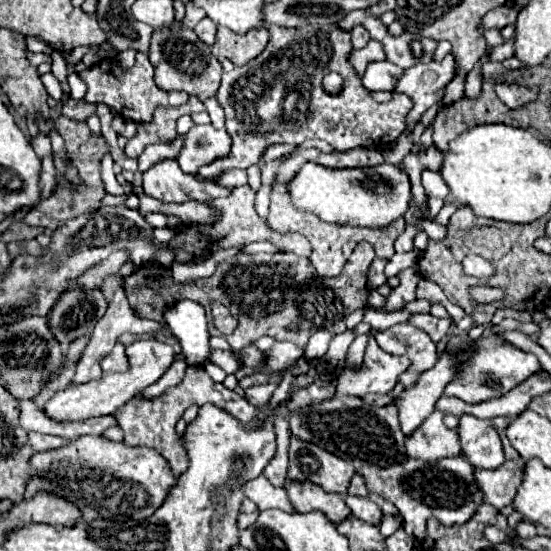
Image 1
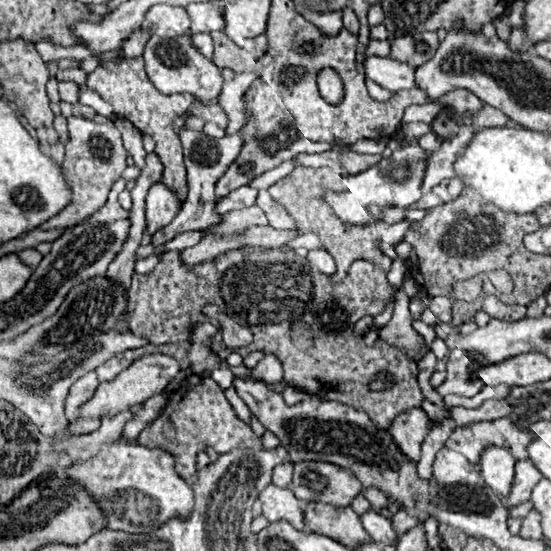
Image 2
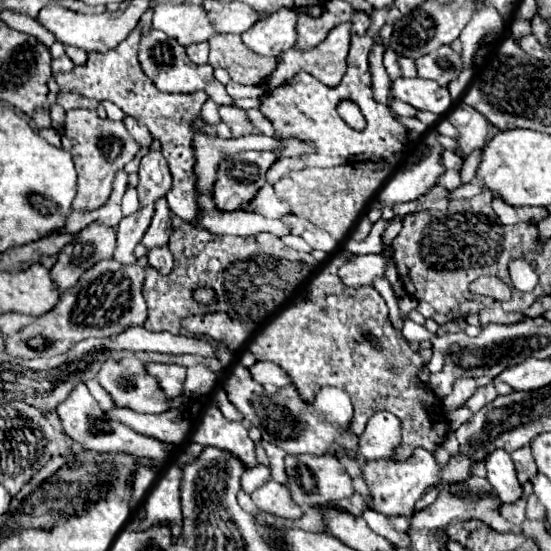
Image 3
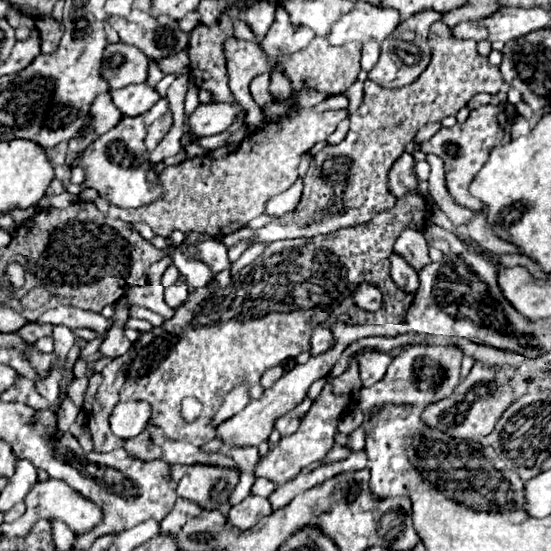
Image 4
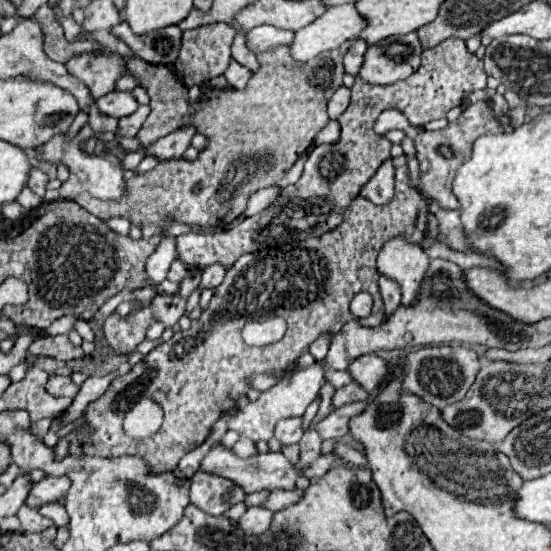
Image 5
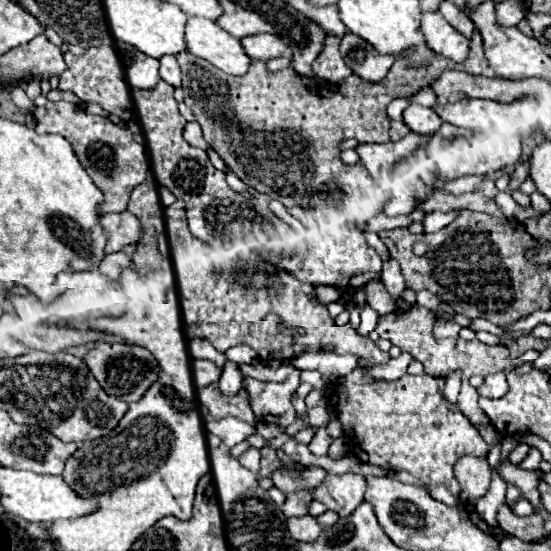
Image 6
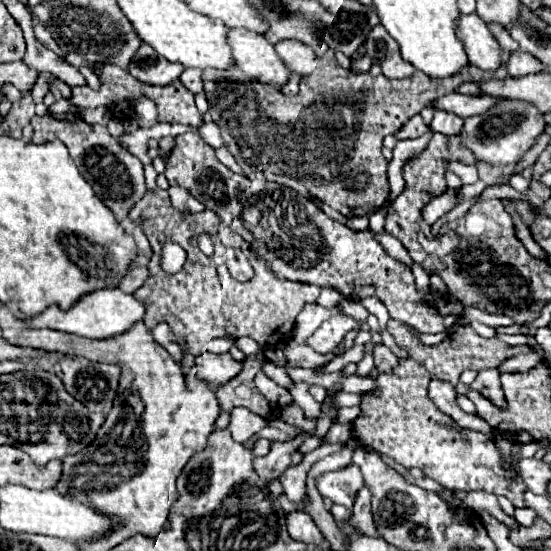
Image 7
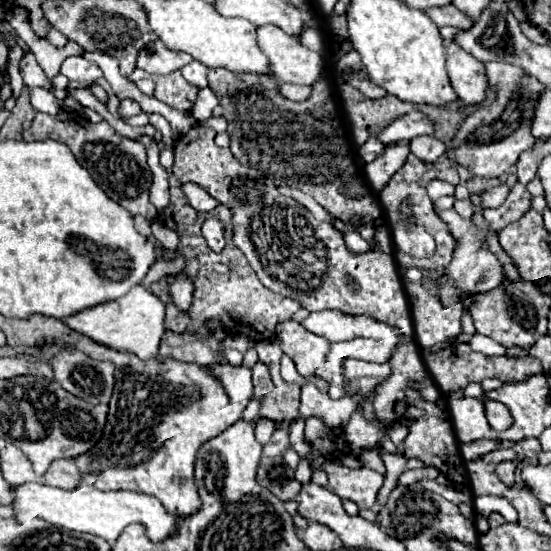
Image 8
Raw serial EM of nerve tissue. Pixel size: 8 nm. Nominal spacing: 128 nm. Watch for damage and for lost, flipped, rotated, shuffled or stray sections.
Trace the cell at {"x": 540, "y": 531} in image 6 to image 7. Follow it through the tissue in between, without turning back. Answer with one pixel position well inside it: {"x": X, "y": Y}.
{"x": 479, "y": 502}

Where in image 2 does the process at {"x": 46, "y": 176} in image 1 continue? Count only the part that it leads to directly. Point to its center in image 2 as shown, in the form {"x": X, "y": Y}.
{"x": 57, "y": 151}

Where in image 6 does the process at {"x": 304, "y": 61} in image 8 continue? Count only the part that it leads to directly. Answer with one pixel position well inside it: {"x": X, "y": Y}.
{"x": 206, "y": 40}

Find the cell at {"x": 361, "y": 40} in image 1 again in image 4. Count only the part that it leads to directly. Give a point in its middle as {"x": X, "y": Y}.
{"x": 207, "y": 8}

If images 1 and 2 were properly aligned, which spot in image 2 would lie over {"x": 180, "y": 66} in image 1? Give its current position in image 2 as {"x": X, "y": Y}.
{"x": 185, "y": 72}

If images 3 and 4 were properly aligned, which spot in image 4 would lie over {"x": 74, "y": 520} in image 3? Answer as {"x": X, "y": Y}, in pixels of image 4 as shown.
{"x": 473, "y": 513}

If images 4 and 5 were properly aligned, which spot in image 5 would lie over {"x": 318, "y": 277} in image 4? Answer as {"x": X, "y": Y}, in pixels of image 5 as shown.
{"x": 308, "y": 275}

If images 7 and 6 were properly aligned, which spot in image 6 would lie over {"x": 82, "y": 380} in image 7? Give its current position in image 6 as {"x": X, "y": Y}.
{"x": 106, "y": 368}

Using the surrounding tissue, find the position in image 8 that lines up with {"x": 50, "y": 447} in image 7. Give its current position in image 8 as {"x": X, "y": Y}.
{"x": 48, "y": 442}

